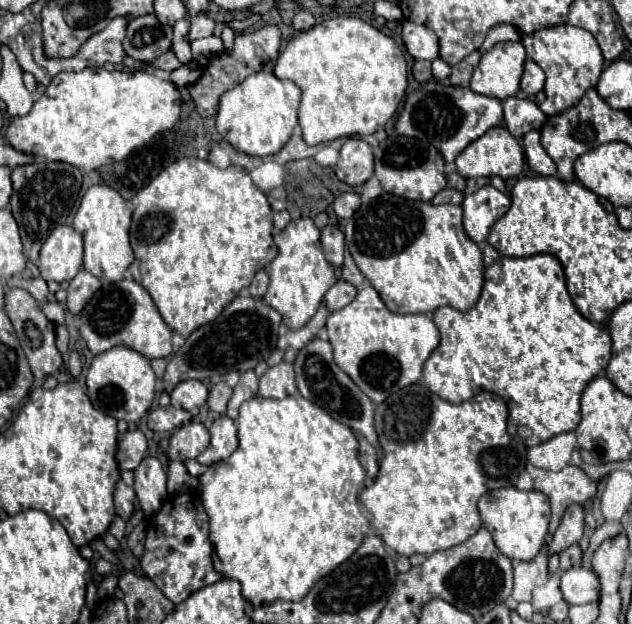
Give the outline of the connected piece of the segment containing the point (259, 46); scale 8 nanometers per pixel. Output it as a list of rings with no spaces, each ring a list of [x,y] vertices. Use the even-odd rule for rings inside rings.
[[[263,26],[251,34],[241,34],[235,38],[235,46],[233,46],[233,52],[231,54],[223,54],[223,56],[215,56],[207,68],[205,68],[205,74],[203,78],[193,84],[189,90],[191,90],[191,96],[197,104],[197,112],[207,118],[207,116],[213,116],[219,108],[219,98],[231,90],[233,86],[237,86],[239,82],[243,82],[247,76],[259,72],[263,68],[265,62],[269,60],[277,60],[279,56],[279,46],[281,46],[281,30],[277,26]]]

